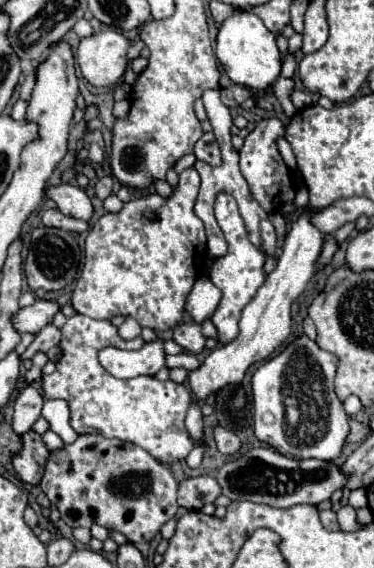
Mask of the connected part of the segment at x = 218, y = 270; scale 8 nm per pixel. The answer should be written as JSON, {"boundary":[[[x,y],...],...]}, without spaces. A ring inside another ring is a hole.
{"boundary":[[[221,193],[215,201],[215,217],[219,221],[219,227],[223,229],[225,233],[225,239],[229,243],[229,251],[225,257],[219,257],[215,259],[213,267],[211,267],[211,275],[209,279],[213,281],[213,285],[217,285],[223,293],[221,297],[221,303],[219,307],[215,309],[215,313],[211,315],[211,321],[213,325],[217,327],[217,341],[221,345],[225,343],[231,343],[237,333],[239,333],[239,317],[241,317],[241,311],[243,307],[255,297],[257,289],[265,283],[265,273],[263,273],[263,263],[265,263],[265,255],[261,251],[255,249],[255,245],[249,241],[247,237],[247,229],[245,229],[245,223],[243,223],[243,217],[239,215],[239,209],[237,209],[237,203],[231,195],[227,193]]]}

